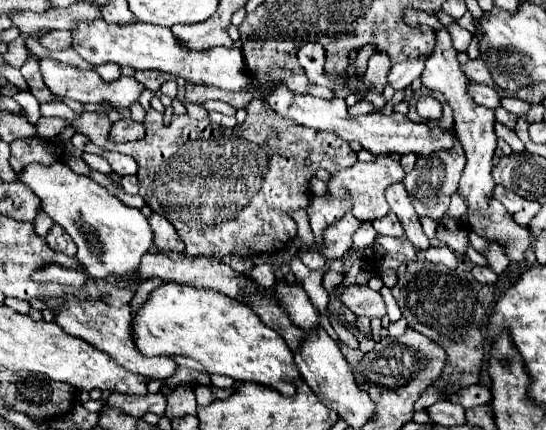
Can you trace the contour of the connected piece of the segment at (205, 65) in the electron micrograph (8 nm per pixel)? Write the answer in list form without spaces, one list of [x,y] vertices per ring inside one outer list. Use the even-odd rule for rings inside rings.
[[[104,19],[94,21],[78,21],[72,29],[72,47],[80,53],[80,57],[92,65],[116,63],[128,65],[134,69],[160,69],[166,73],[174,73],[184,77],[186,83],[192,85],[210,85],[224,91],[246,91],[252,89],[252,79],[244,73],[244,59],[238,47],[216,47],[216,51],[208,51],[208,55],[200,55],[196,51],[184,51],[180,43],[176,43],[174,35],[166,27],[156,27],[148,23],[108,23]]]

